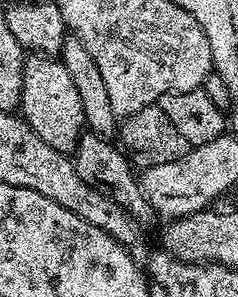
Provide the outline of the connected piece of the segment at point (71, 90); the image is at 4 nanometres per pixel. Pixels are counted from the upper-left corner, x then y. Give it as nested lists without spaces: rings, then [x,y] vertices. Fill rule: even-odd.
[[[26,55],[19,112],[31,126],[31,130],[35,130],[35,134],[39,134],[39,138],[43,138],[43,142],[47,142],[47,146],[52,146],[55,150],[66,154],[76,152],[79,138],[86,131],[83,102],[79,99],[79,90],[75,90],[75,82],[71,82],[71,74],[67,74],[67,66],[63,66],[60,59],[51,56]]]

